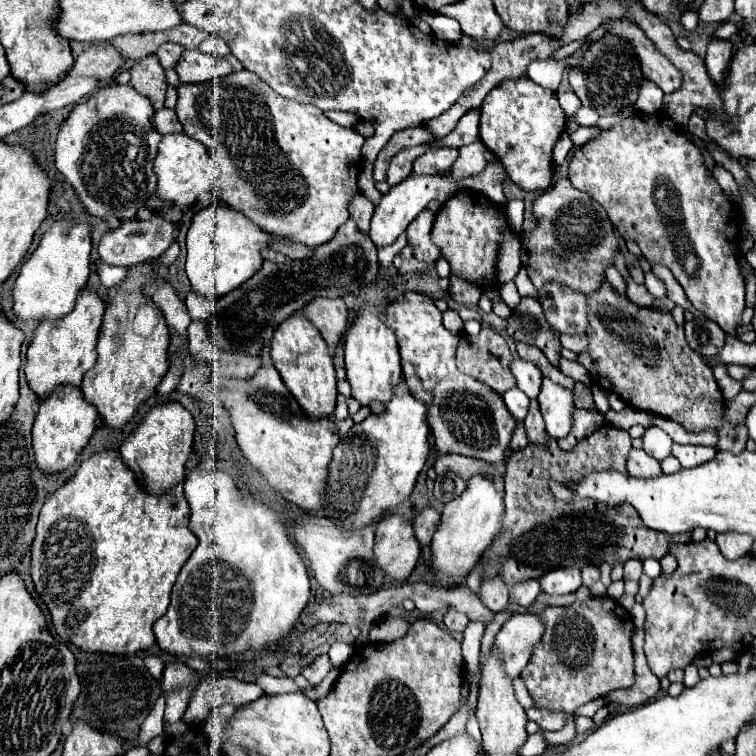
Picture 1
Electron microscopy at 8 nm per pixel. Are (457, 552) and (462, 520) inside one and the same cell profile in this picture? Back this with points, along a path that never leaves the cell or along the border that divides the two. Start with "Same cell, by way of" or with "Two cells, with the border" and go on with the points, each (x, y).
Same cell, by way of (462, 536)

